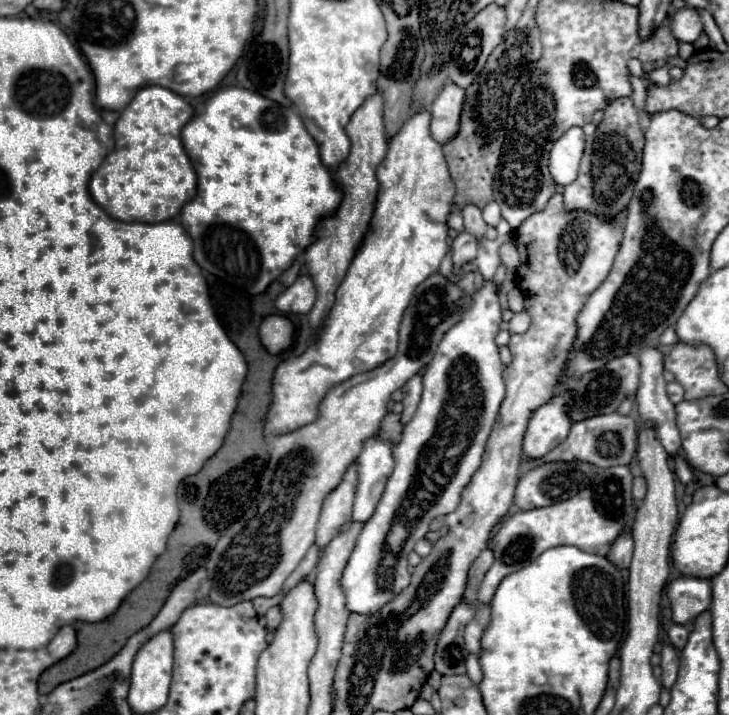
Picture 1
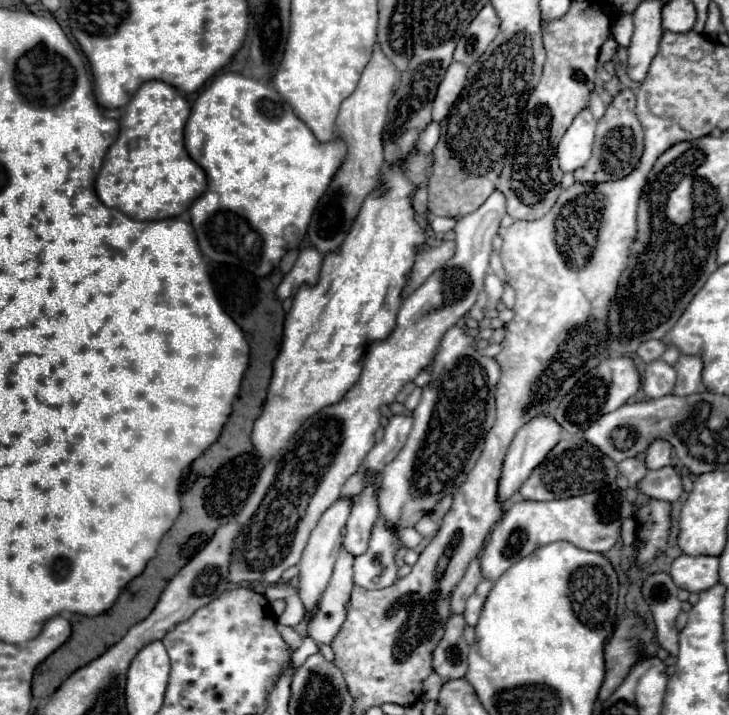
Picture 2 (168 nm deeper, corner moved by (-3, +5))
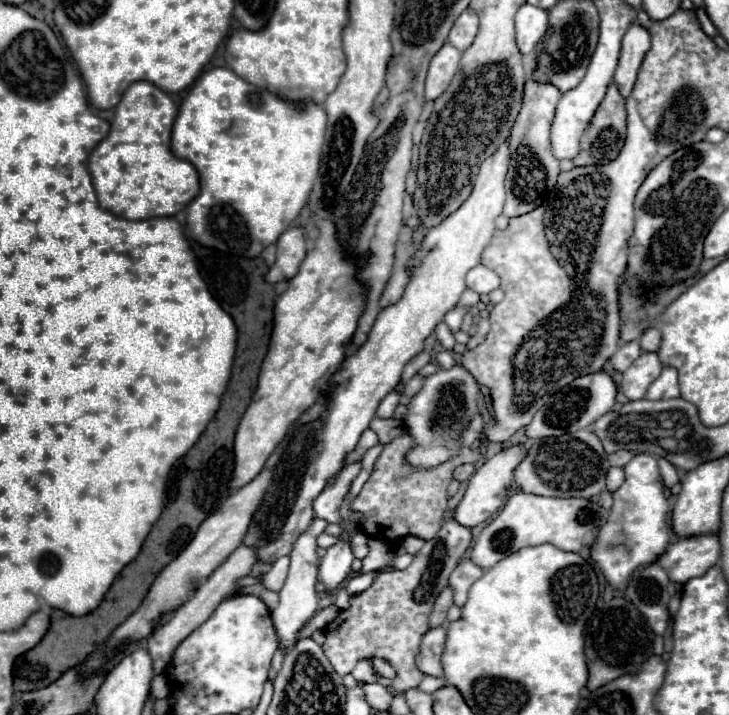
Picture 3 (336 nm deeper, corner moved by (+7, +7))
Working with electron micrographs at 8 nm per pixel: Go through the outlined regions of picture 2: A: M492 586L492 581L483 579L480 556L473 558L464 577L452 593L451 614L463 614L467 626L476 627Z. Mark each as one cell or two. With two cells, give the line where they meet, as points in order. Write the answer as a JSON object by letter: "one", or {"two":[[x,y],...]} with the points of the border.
{"A":{"two":[[483,579],[466,599],[463,613]]}}

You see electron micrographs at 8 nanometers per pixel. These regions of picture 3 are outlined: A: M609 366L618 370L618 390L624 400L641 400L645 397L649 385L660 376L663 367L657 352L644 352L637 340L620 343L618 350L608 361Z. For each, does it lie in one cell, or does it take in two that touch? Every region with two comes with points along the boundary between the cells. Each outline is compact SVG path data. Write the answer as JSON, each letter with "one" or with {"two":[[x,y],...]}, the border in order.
{"A":{"two":[[643,351],[623,372],[618,374]]}}

